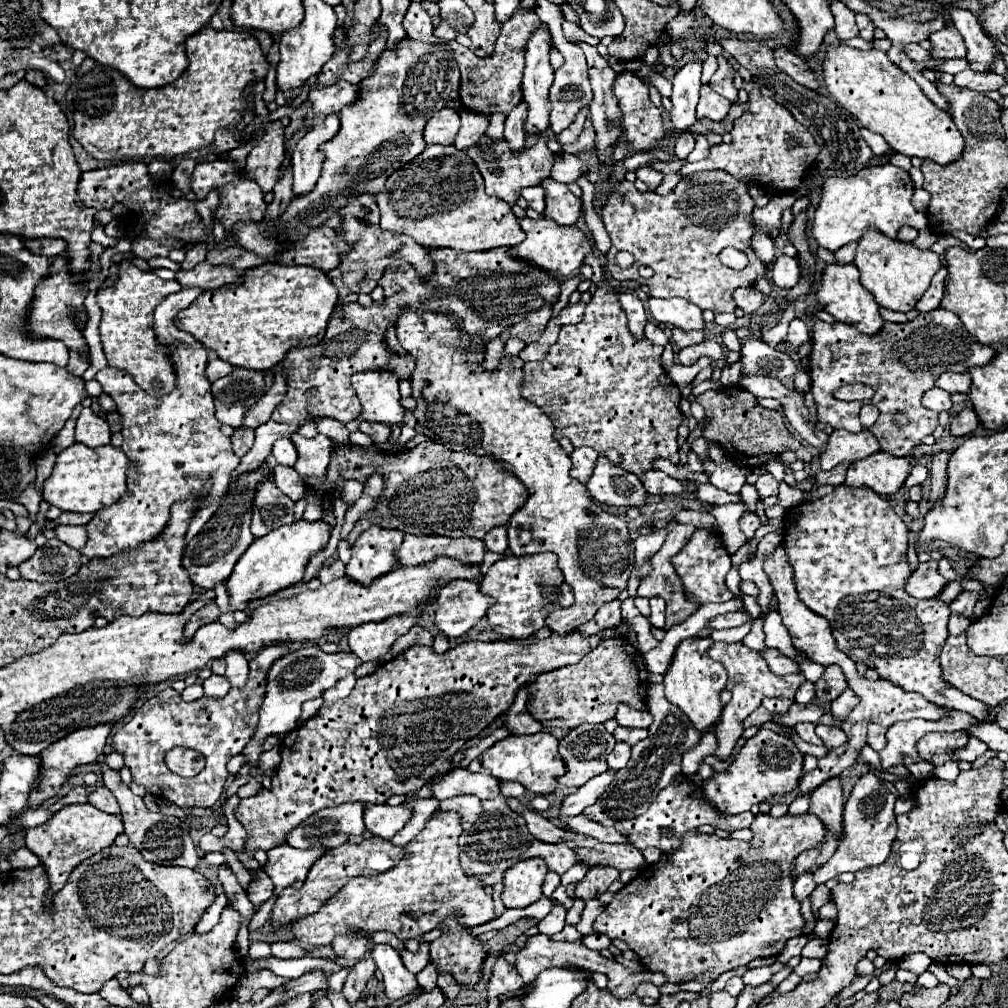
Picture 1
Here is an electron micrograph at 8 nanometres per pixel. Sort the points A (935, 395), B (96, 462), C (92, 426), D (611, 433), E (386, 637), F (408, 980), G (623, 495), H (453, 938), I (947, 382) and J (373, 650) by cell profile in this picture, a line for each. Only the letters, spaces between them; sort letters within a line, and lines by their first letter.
A
B
C
D
E J
F
G
H
I

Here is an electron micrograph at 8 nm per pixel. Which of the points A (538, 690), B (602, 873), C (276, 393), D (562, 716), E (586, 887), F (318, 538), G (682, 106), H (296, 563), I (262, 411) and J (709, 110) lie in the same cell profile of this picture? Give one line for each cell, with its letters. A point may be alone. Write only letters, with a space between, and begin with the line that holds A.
A D
B E
C I
F H
G
J

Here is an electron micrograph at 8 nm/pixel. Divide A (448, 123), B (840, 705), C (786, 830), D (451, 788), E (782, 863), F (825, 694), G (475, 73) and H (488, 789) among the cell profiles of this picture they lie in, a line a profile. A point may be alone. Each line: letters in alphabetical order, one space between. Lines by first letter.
A
B
C E
D H
F
G

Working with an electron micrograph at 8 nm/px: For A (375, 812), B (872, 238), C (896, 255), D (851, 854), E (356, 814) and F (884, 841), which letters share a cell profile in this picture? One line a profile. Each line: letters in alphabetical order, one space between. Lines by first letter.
A
B C
D F
E

